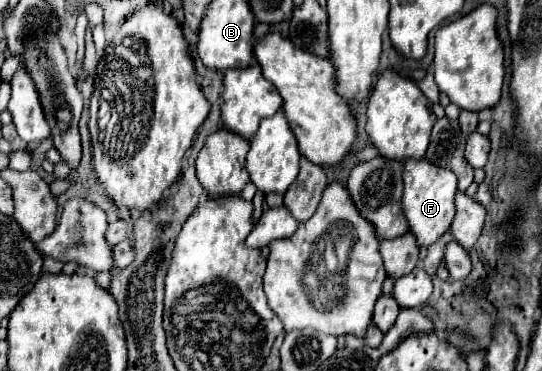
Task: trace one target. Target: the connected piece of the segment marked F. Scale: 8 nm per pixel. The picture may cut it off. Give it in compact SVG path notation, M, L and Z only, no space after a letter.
M407 159L403 163L403 183L405 189L401 209L407 217L409 231L417 237L419 247L429 247L451 227L451 221L455 217L453 197L457 193L457 177L451 169L437 167L427 159Z

